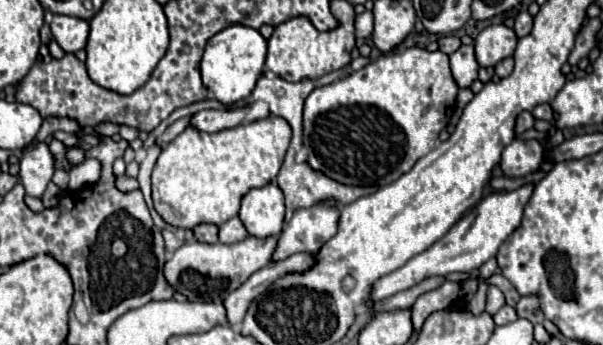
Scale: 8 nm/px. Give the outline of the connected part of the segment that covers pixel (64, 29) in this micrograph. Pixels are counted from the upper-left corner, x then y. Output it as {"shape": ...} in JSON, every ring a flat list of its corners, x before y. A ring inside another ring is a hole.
{"shape":[[54,16,50,24,54,40,64,52,78,52,88,40,88,22,74,16]]}

